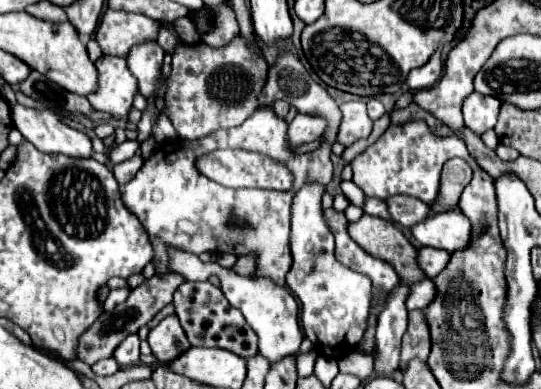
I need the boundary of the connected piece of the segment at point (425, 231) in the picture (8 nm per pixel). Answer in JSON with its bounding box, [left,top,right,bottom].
[410,212,470,252]

